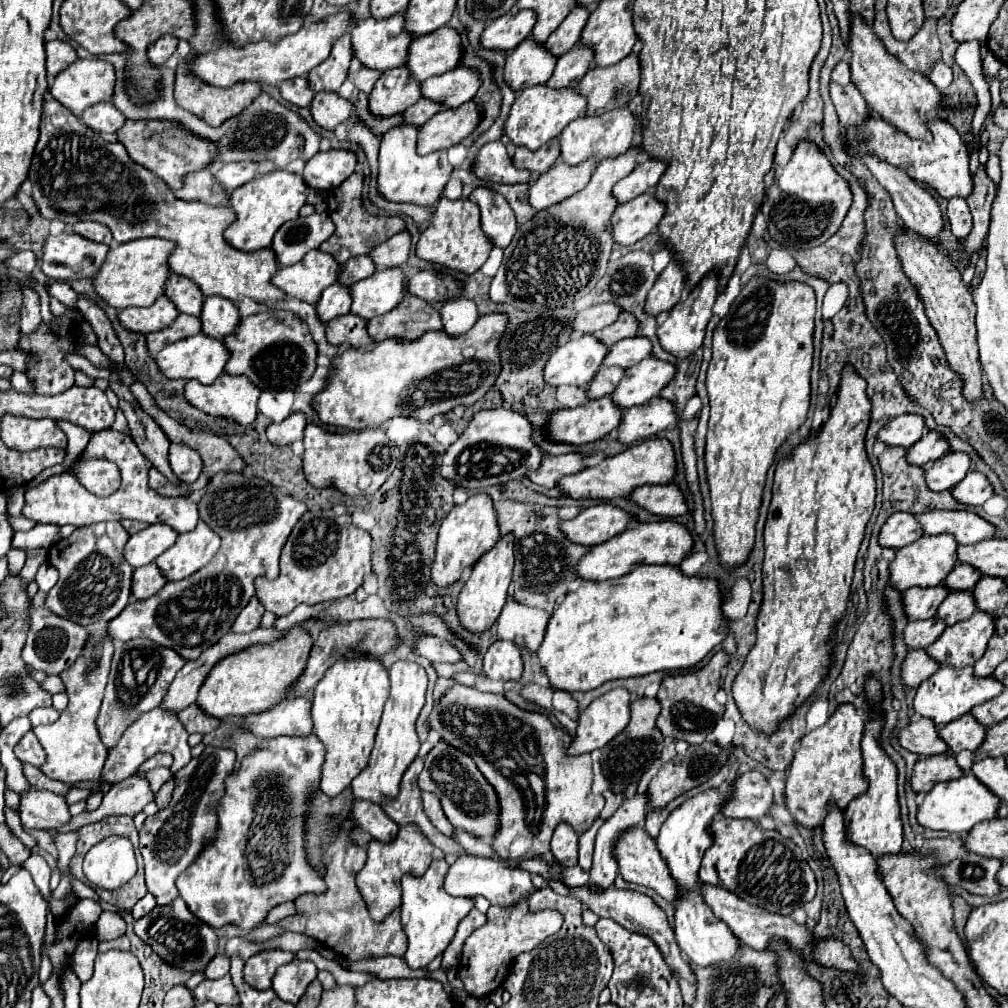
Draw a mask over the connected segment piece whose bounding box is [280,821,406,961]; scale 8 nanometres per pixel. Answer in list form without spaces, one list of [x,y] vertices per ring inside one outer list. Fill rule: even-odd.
[[[344,821],[340,831],[336,833],[332,845],[326,847],[326,875],[324,881],[328,885],[326,893],[322,895],[304,895],[294,901],[296,909],[302,915],[288,917],[280,923],[282,929],[304,933],[308,937],[316,937],[318,943],[326,945],[328,949],[336,951],[340,957],[348,961],[360,961],[370,957],[384,957],[384,955],[396,955],[402,957],[406,953],[406,933],[400,925],[400,909],[392,913],[392,919],[382,921],[380,925],[374,925],[374,921],[368,917],[364,899],[360,897],[360,891],[356,889],[354,877],[366,863],[366,851],[360,847],[350,845],[348,831],[352,823]]]

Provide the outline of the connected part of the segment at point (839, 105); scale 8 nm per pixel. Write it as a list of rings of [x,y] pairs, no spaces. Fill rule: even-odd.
[[[830,83],[830,99],[836,107],[836,113],[840,117],[842,127],[864,123],[864,117],[868,115],[868,105],[864,105],[860,91],[854,89],[852,83],[848,83],[848,85]]]

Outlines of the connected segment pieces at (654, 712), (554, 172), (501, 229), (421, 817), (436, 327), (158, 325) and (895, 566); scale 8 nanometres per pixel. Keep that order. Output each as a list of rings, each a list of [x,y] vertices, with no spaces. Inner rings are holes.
[[[636,699],[630,705],[630,723],[626,729],[616,735],[604,749],[600,757],[600,765],[608,781],[612,783],[614,793],[624,793],[630,785],[636,785],[640,777],[650,769],[650,765],[660,757],[662,751],[662,733],[656,729],[656,717],[660,713],[660,703],[656,699]]]
[[[556,161],[544,177],[538,177],[530,191],[528,191],[528,203],[534,211],[544,211],[556,203],[562,203],[564,199],[576,195],[586,187],[590,181],[594,169],[594,161],[584,161],[584,165],[572,169],[570,165],[564,165],[562,161]]]
[[[484,187],[476,189],[472,193],[472,199],[480,207],[482,231],[486,233],[486,237],[492,241],[494,247],[506,249],[518,229],[514,211],[510,209],[508,201],[500,193],[494,193]]]
[[[416,757],[416,761],[412,761],[410,769],[404,773],[402,785],[400,785],[400,797],[396,801],[390,801],[388,805],[384,805],[384,811],[388,817],[392,817],[400,827],[414,823],[418,825],[418,829],[428,837],[428,841],[436,847],[440,847],[446,853],[460,853],[458,851],[458,843],[448,839],[446,835],[442,835],[426,817],[426,813],[422,811],[422,799],[420,799],[420,789],[418,789],[418,775],[424,767],[424,759]]]
[[[406,295],[392,311],[368,321],[366,329],[374,341],[416,341],[426,331],[440,331],[442,321],[440,313],[434,307],[430,307],[424,299]]]
[[[164,295],[150,307],[128,307],[118,313],[118,321],[124,329],[134,333],[150,333],[168,327],[178,317],[178,309]]]
[[[942,533],[942,535],[922,535],[918,541],[912,545],[898,549],[894,561],[890,563],[890,585],[898,591],[906,591],[910,587],[934,587],[944,581],[944,577],[954,569],[956,565],[956,541],[952,535]]]

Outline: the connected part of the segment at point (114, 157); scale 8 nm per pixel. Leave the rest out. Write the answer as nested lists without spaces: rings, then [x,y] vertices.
[[[44,101],[30,181],[32,197],[46,219],[60,219],[72,225],[86,215],[106,225],[118,244],[140,237],[174,241],[176,247],[168,257],[170,271],[192,279],[206,297],[220,295],[234,301],[238,295],[244,295],[256,303],[272,303],[286,297],[270,281],[278,269],[272,249],[236,253],[224,241],[224,229],[236,219],[230,205],[212,207],[200,201],[176,199],[164,181],[158,181],[152,171],[128,157],[122,143],[104,141],[58,101]]]

